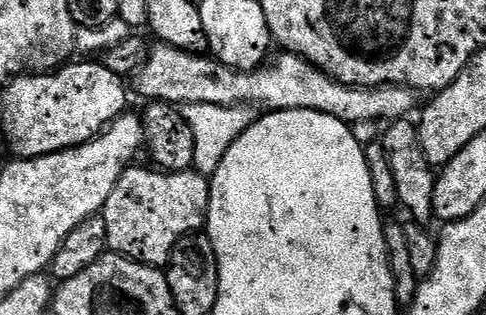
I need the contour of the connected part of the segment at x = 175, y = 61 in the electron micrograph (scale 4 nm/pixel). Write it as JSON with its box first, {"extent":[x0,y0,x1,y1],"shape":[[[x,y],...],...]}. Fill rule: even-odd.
{"extent":[131,44,418,124],"shape":[[[164,44],[154,47],[154,50],[152,47],[148,51],[147,60],[141,65],[141,69],[132,75],[131,83],[137,89],[138,96],[145,98],[144,100],[166,102],[176,108],[191,104],[252,104],[257,108],[266,106],[264,109],[269,112],[314,110],[346,124],[377,122],[380,118],[385,118],[386,123],[405,120],[412,115],[409,113],[413,109],[418,109],[418,91],[410,90],[408,86],[348,86],[331,75],[324,74],[315,64],[297,54],[281,52],[277,59],[274,57],[256,70],[236,70],[205,54],[192,54]]]}

